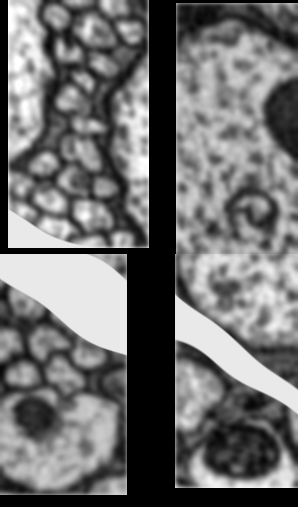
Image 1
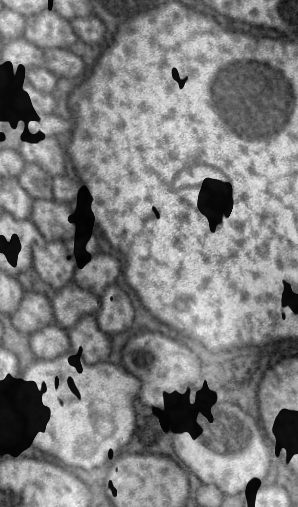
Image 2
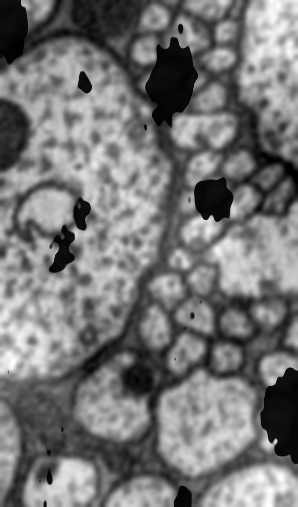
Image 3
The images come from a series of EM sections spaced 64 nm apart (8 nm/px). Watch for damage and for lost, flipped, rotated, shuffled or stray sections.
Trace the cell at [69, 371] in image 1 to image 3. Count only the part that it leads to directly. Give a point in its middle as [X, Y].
[190, 349]

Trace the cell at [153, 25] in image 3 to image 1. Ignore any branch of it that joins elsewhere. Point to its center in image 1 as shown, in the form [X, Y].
[111, 5]

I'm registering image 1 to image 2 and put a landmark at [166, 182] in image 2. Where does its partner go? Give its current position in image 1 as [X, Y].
[218, 203]

